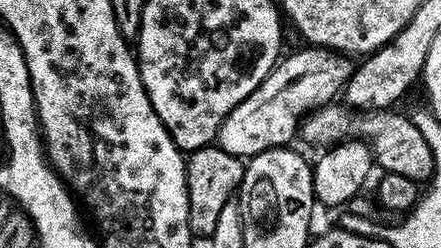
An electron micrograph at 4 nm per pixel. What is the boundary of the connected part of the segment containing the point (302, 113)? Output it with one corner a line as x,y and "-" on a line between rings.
303,45
292,55
284,54
265,81
261,81
261,85
257,85
257,89
253,89
253,93
249,93
249,97
225,117
217,136
218,147
246,161
257,153
288,146
292,142
290,139
300,134
304,117
340,98
352,70
353,63
348,56
328,51
325,47

